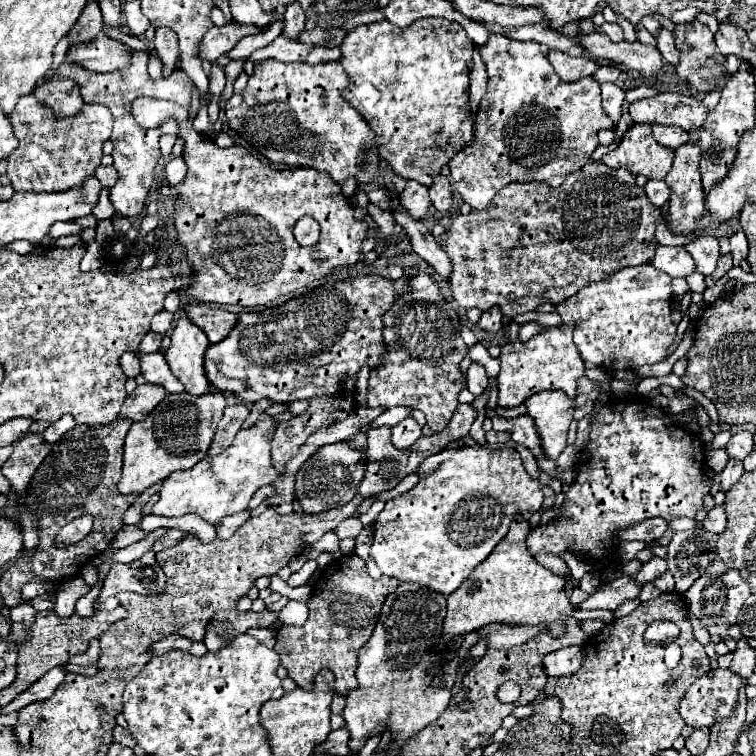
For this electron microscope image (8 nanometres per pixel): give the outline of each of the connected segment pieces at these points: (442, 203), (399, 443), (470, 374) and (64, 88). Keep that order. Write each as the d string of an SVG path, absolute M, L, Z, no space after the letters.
M435 176L433 184L429 186L429 194L431 194L431 202L439 212L447 212L453 204L451 198L451 188L449 188L449 180L445 176Z
M413 418L401 420L391 430L391 442L395 448L409 448L421 436L421 426Z
M471 364L469 370L467 370L467 388L473 396L479 396L483 394L483 390L487 388L487 374L485 374L485 368L481 364Z
M55 76L55 78L39 84L33 94L39 100L47 102L59 114L59 118L69 118L69 116L77 114L83 106L83 98L77 90L77 84L73 80L61 78L61 76Z

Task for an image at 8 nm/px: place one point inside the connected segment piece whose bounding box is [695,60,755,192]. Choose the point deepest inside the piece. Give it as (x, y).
(735, 113)

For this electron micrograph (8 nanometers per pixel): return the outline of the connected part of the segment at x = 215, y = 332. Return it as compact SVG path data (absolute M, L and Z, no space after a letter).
M193 304L189 308L189 318L193 324L205 330L211 344L221 342L237 324L237 314L211 304Z

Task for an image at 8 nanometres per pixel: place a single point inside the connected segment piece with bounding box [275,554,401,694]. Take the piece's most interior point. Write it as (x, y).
(346, 602)

